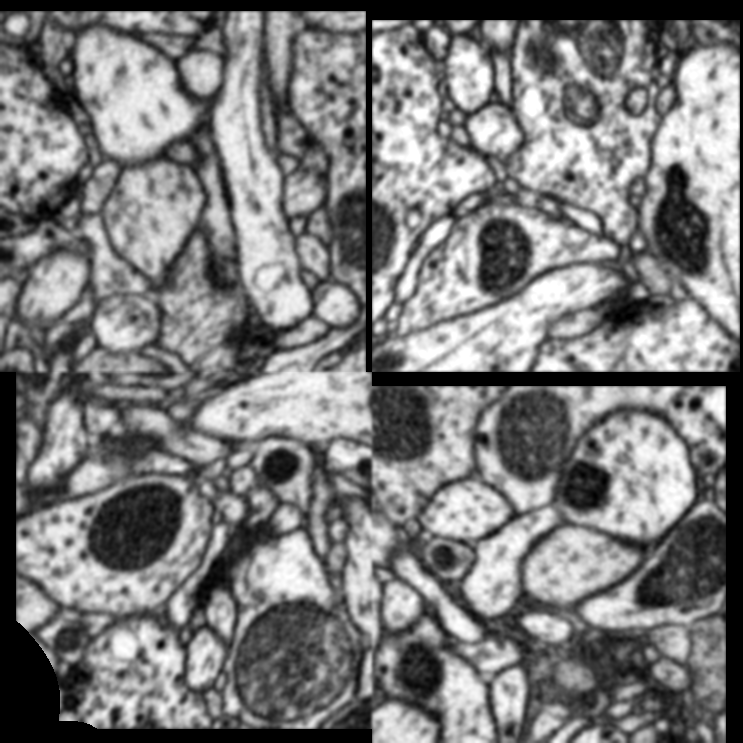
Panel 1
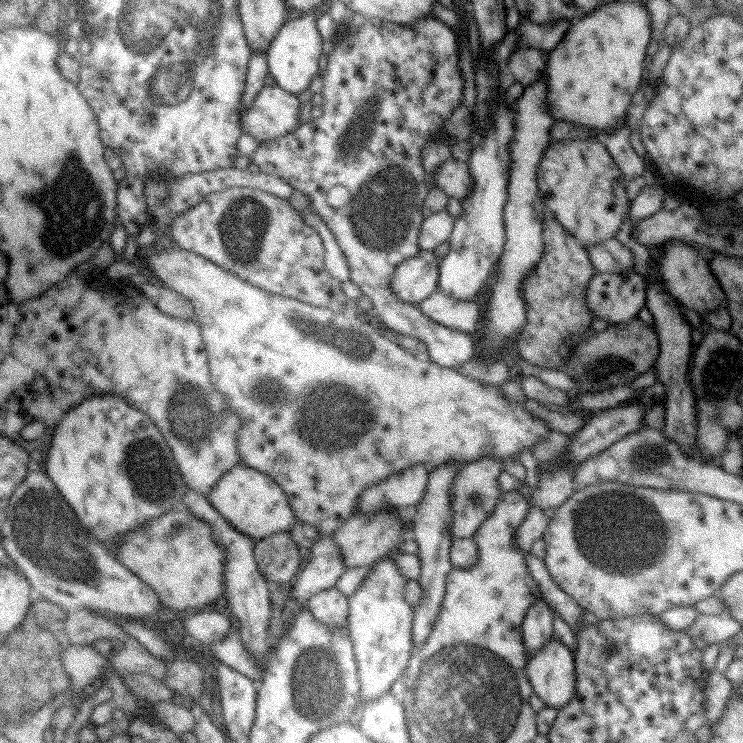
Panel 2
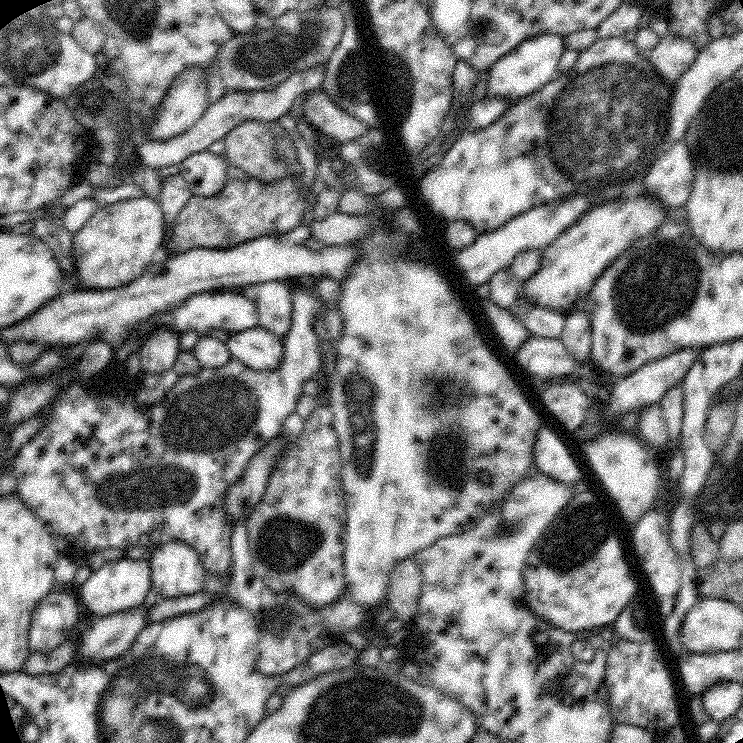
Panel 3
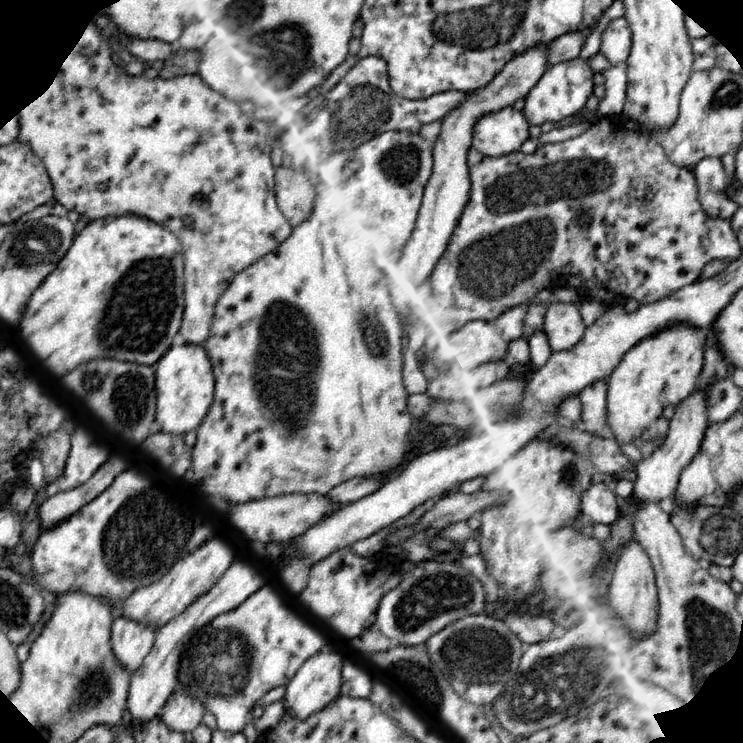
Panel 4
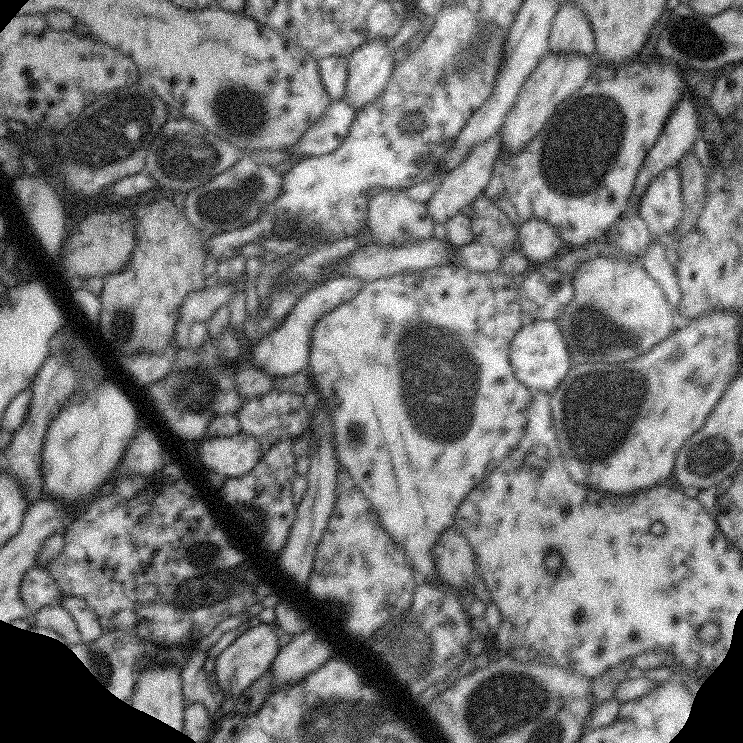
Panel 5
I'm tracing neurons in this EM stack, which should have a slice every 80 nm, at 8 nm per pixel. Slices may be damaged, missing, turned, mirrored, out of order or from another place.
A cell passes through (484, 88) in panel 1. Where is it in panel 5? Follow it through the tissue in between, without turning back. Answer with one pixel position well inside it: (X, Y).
(249, 655)

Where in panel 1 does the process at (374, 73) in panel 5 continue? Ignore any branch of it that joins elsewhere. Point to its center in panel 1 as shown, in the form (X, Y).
(204, 657)

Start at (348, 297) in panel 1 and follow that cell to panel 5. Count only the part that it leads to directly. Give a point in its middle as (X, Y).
(234, 456)

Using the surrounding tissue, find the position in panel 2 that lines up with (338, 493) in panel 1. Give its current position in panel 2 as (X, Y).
(414, 530)

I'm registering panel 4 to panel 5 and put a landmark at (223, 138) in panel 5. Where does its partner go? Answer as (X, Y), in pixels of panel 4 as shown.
(434, 673)

